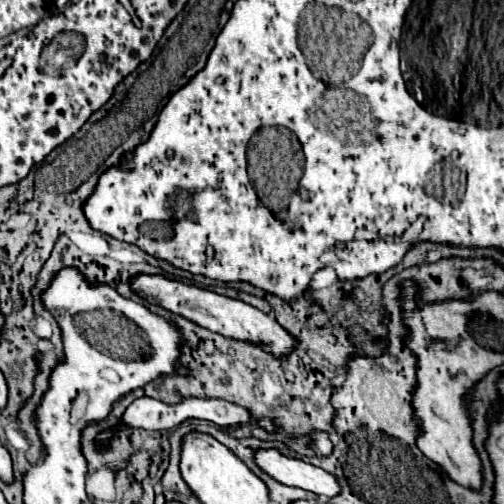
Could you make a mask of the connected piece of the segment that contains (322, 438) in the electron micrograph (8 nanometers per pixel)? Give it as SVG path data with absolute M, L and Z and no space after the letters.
M314 432L312 440L314 440L314 448L318 450L318 454L330 454L332 452L332 442L328 440L326 432Z

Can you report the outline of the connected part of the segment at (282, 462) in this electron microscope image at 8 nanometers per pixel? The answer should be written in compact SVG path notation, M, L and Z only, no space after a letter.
M276 448L256 450L254 460L262 472L266 472L268 476L272 476L282 484L298 486L308 492L314 492L316 496L326 496L326 498L332 498L338 494L338 482L330 472L314 464L308 464L300 458L284 456Z

